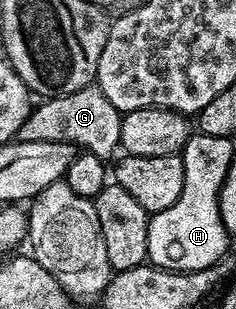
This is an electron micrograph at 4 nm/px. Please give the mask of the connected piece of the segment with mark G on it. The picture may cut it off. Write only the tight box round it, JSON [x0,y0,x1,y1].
[18,86,122,158]

